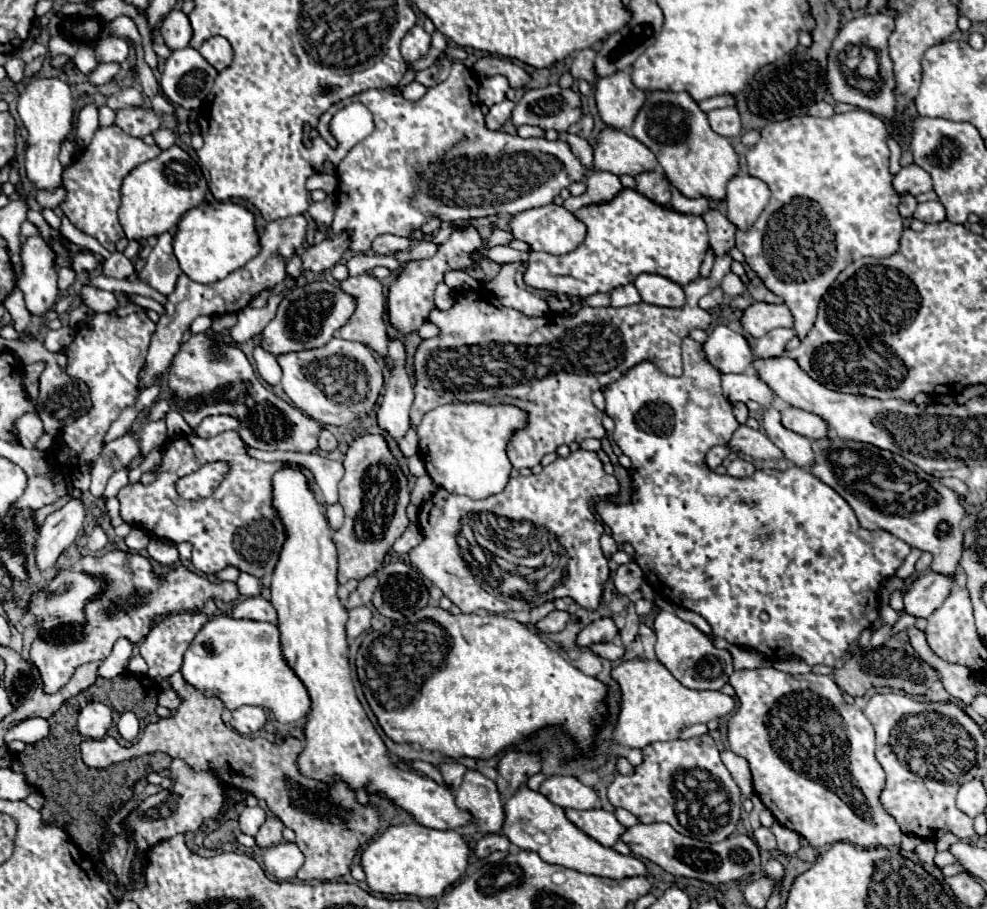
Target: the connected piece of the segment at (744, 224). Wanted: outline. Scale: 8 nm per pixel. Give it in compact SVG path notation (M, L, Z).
M736 174L726 186L728 218L740 230L748 230L766 208L770 200L770 188L760 178L750 174Z

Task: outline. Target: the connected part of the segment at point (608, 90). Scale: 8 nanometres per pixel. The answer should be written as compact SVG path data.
M614 72L596 84L596 104L604 124L628 132L646 94L636 88L628 72Z

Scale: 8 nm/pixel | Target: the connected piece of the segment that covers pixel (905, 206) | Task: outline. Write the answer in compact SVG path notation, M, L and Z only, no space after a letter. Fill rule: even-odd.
M904 194L902 196L902 202L900 202L900 214L904 216L904 218L910 218L912 214L914 214L914 210L916 210L916 198L914 196L910 196L910 194Z

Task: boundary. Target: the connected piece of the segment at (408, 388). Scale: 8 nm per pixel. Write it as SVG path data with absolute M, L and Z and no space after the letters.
M390 338L390 342L388 342L388 360L392 362L392 370L390 370L386 386L384 386L384 398L382 398L382 404L380 404L380 410L378 410L378 424L390 436L400 440L406 434L408 426L410 426L410 416L408 414L410 414L412 400L414 400L414 386L412 386L412 380L410 380L408 370L406 370L406 346L400 338Z

